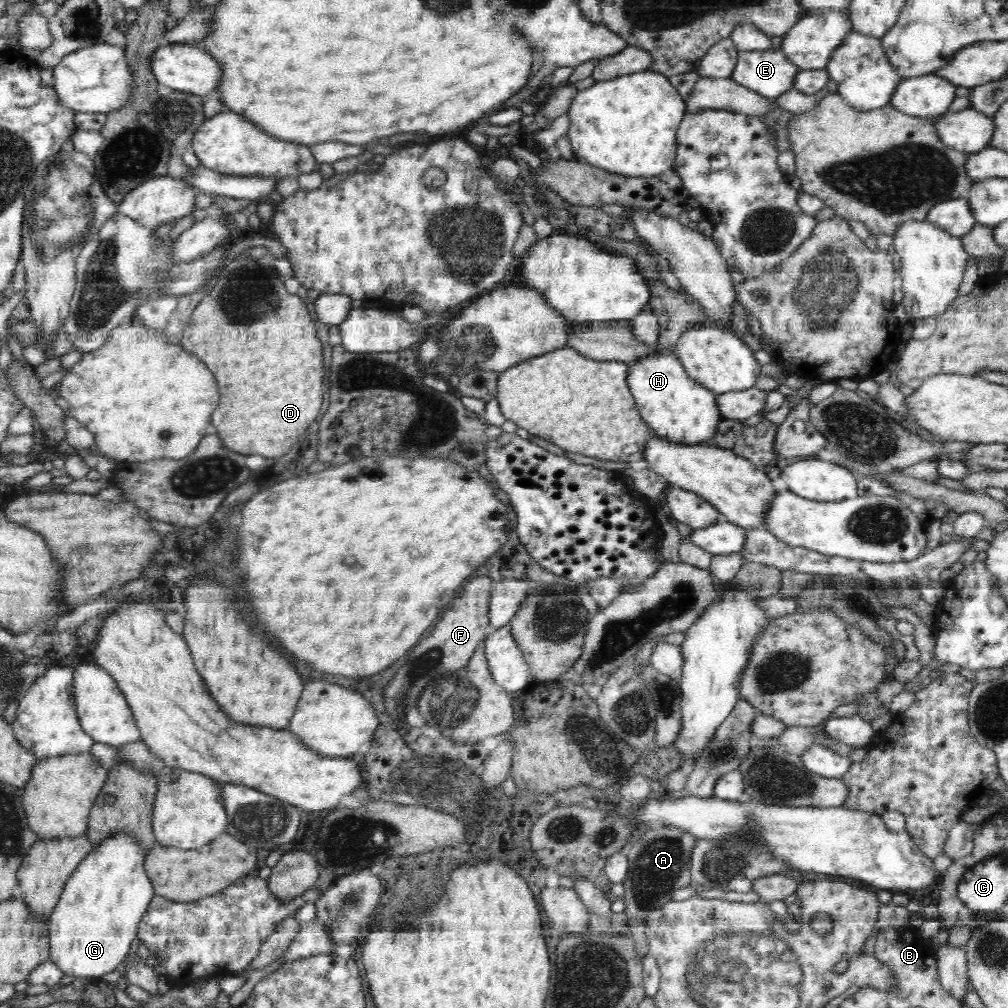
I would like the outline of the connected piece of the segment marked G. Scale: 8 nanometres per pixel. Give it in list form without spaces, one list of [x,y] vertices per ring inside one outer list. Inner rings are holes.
[[[124,830],[97,843],[80,862],[80,866],[76,866],[76,870],[69,875],[59,902],[47,922],[47,935],[50,938],[49,961],[63,974],[72,978],[100,978],[116,970],[118,964],[123,962],[132,942],[136,940],[138,924],[155,895],[144,868],[146,854],[143,846],[136,842],[135,835],[130,830]]]

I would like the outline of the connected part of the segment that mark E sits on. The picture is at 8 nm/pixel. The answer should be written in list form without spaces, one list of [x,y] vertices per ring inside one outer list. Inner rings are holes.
[[[780,49],[739,51],[731,79],[766,98],[776,98],[794,86],[800,68]]]

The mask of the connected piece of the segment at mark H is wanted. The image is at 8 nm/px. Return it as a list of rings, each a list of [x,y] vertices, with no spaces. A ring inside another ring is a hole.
[[[663,351],[637,358],[628,364],[630,372],[627,374],[627,385],[636,401],[636,408],[640,417],[653,430],[653,434],[666,441],[680,445],[700,445],[712,442],[716,434],[716,426],[724,419],[716,404],[717,393],[708,390],[688,376],[684,365],[674,353],[667,354]]]

